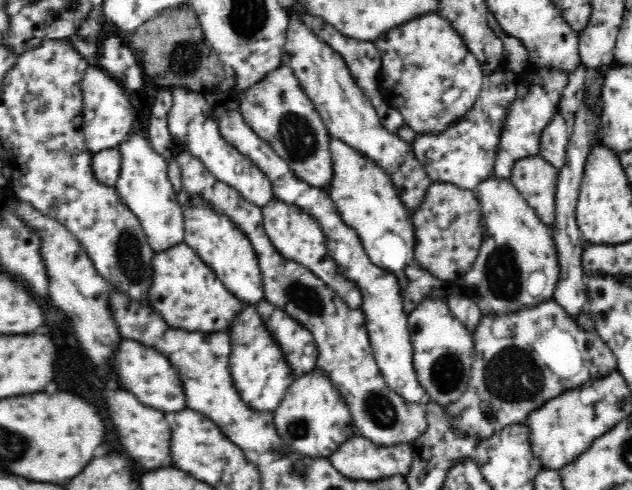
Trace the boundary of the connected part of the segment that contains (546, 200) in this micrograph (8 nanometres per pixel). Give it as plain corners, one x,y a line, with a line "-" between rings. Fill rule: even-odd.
542,156
526,157
512,169
511,183
548,227
556,221
555,193
559,169

